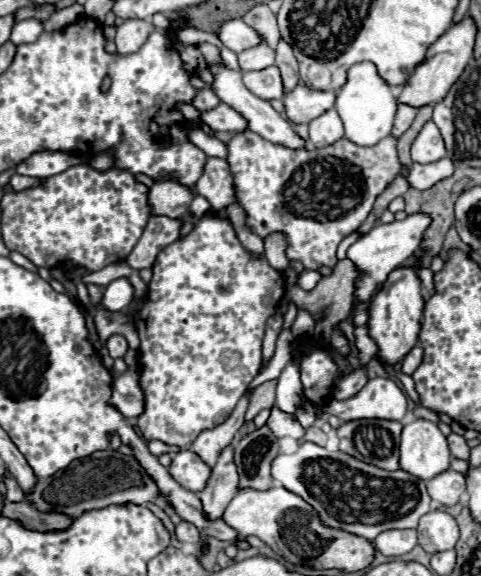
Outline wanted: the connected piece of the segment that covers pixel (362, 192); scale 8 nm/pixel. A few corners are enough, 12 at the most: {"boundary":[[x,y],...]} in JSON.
{"boundary":[[395,136],[227,144],[237,200],[287,258],[333,268],[403,168]]}

